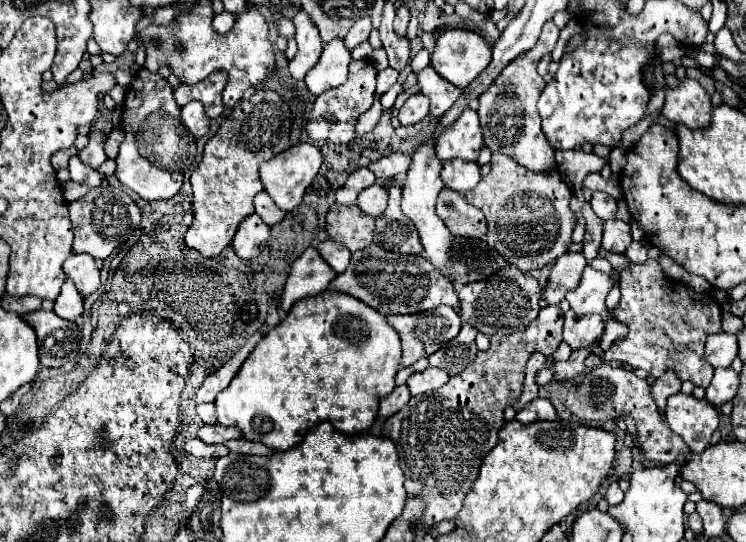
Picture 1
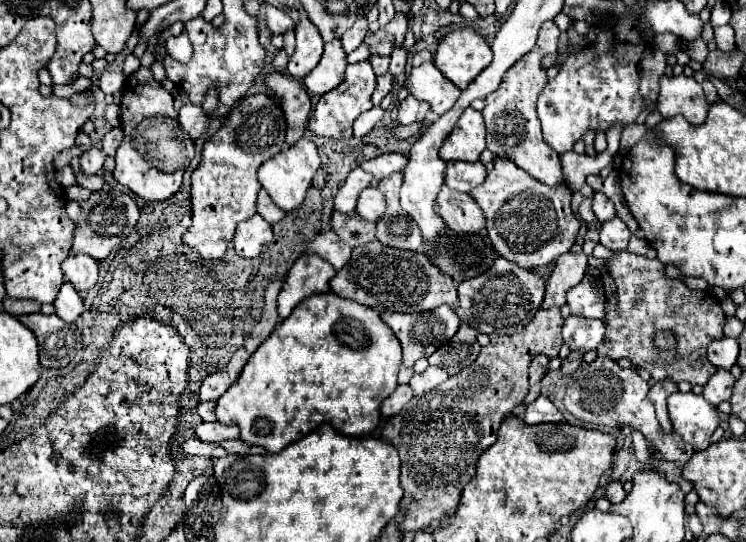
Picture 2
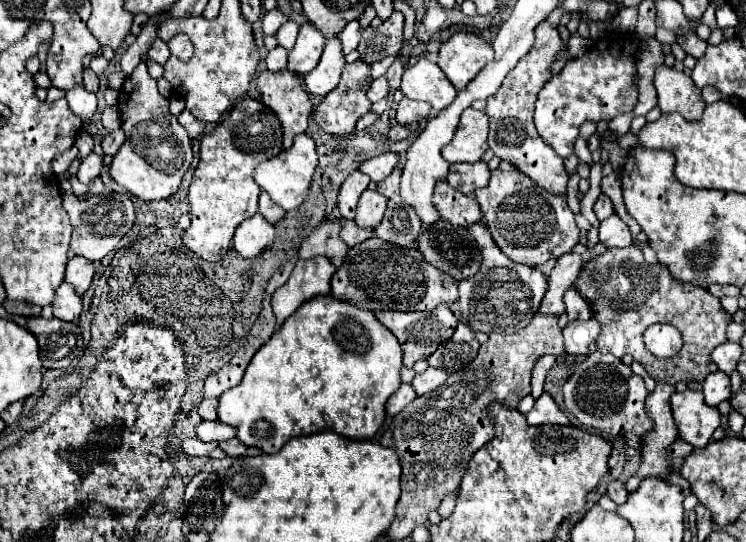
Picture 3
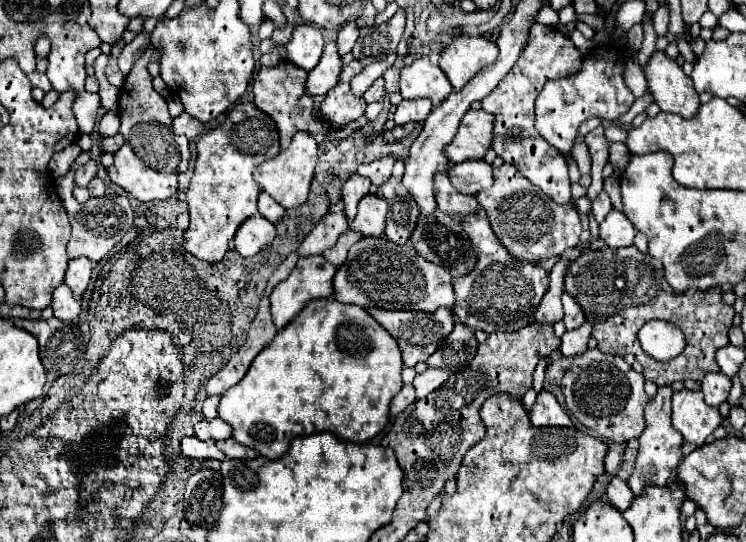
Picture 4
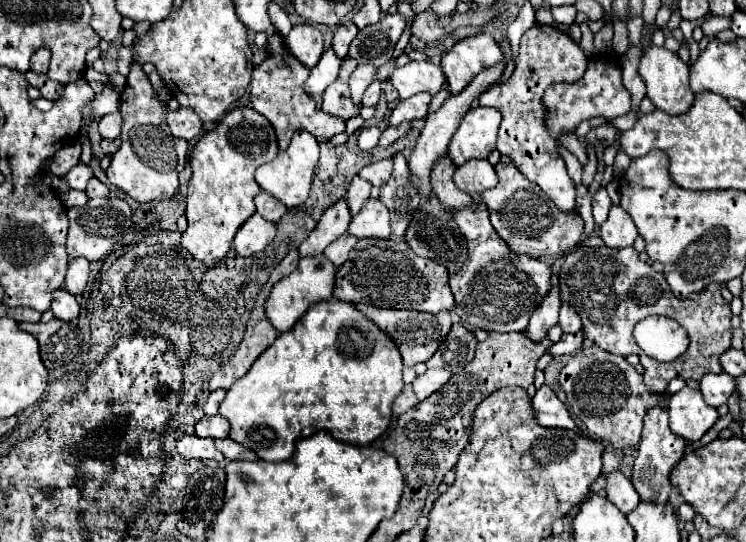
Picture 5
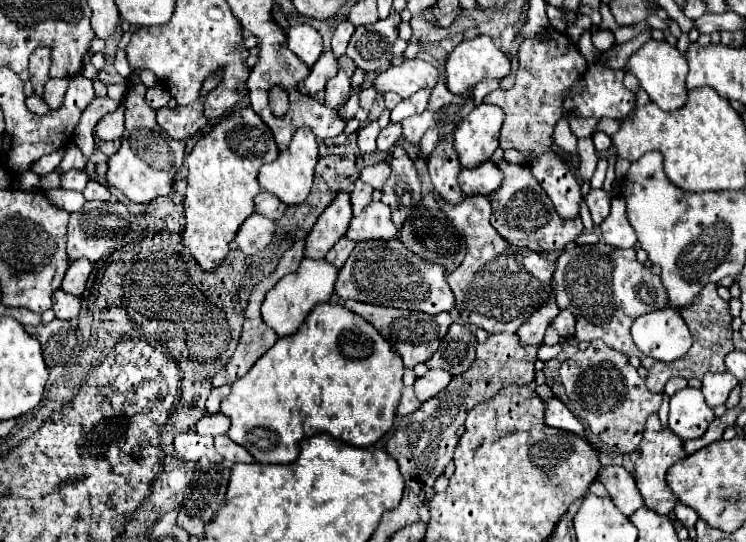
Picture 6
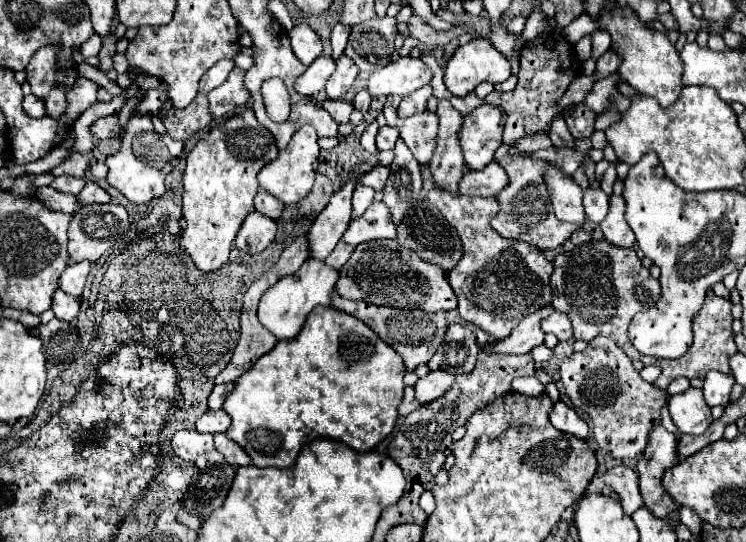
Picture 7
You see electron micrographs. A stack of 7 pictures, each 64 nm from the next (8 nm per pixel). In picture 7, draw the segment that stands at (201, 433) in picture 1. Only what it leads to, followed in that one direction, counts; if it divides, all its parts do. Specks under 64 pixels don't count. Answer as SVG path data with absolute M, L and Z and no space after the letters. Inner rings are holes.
M208 410L204 416L198 418L196 422L196 430L198 432L210 432L210 434L218 434L218 432L226 432L230 426L230 416L224 410Z

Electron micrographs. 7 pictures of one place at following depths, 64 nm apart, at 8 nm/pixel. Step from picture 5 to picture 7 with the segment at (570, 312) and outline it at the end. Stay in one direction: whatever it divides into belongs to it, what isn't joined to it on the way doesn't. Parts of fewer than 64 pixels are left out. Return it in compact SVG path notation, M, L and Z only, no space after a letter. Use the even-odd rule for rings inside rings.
M554 312L542 322L542 330L554 334L558 340L570 340L572 338L572 322L564 312Z

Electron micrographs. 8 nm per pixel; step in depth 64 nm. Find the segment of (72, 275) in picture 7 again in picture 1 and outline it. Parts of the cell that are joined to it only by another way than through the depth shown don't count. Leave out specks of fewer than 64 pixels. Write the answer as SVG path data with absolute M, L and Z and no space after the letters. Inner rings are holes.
M70 254L64 262L64 272L74 280L82 296L96 292L100 286L100 264L88 254Z

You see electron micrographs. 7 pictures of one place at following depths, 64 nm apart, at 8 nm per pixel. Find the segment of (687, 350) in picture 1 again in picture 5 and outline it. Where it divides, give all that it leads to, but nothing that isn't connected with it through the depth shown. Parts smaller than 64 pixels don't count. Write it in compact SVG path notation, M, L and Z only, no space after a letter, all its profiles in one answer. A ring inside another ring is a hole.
M580 246L574 254L568 254L562 268L560 268L560 292L562 300L570 302L576 312L582 316L584 324L584 336L594 340L602 350L628 356L638 354L640 364L644 366L644 382L648 388L654 388L654 392L664 392L668 388L668 382L672 378L682 380L700 380L708 372L722 372L720 366L720 354L730 348L730 304L720 294L720 284L708 284L702 292L696 292L684 300L678 300L672 290L668 288L668 282L664 278L664 272L656 272L650 264L642 262L638 258L638 252L628 248L588 248ZM648 316L668 316L682 324L690 338L690 346L686 356L676 358L674 362L662 364L658 360L646 358L646 354L636 344L632 330L634 324Z

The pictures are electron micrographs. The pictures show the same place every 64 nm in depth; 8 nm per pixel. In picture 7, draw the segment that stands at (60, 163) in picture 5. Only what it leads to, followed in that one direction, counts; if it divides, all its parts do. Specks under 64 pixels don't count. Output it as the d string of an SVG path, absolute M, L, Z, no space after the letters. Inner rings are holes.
M72 152L64 162L62 162L62 170L64 174L72 174L72 176L84 176L88 164L90 164L92 154L80 154L80 152Z

